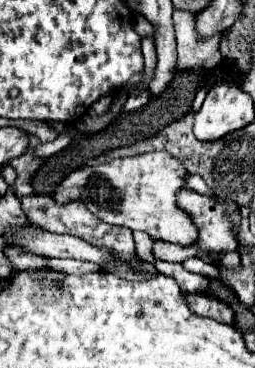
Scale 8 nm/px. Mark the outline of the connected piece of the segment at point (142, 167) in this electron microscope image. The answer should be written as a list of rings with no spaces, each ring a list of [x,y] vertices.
[[[151,151],[137,157],[113,159],[97,167],[83,167],[69,173],[55,189],[57,203],[81,201],[103,223],[127,227],[131,231],[145,231],[151,239],[189,247],[197,239],[197,227],[177,205],[177,193],[187,189],[187,169],[167,151]]]

